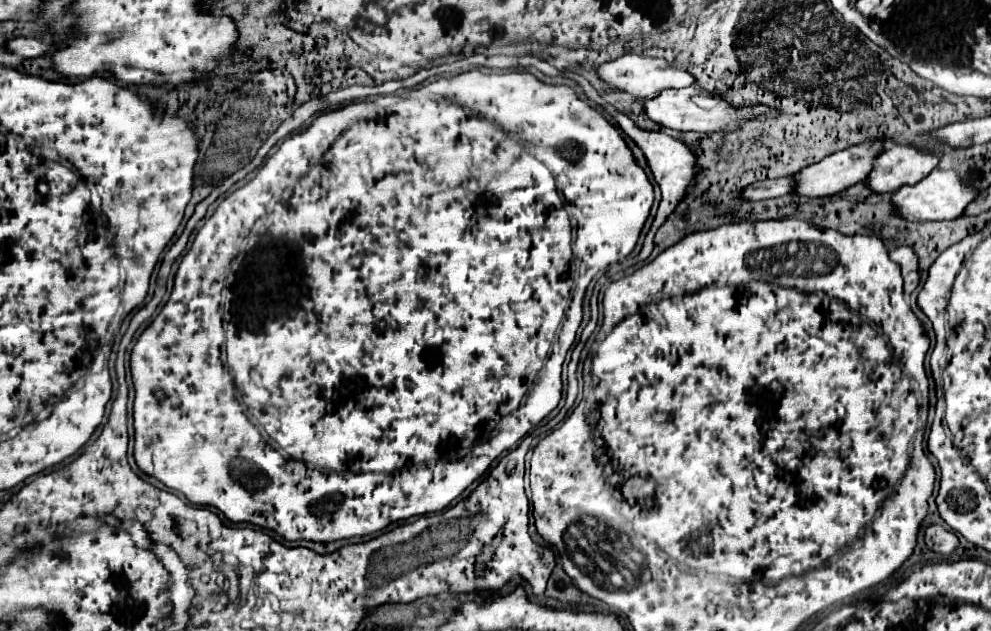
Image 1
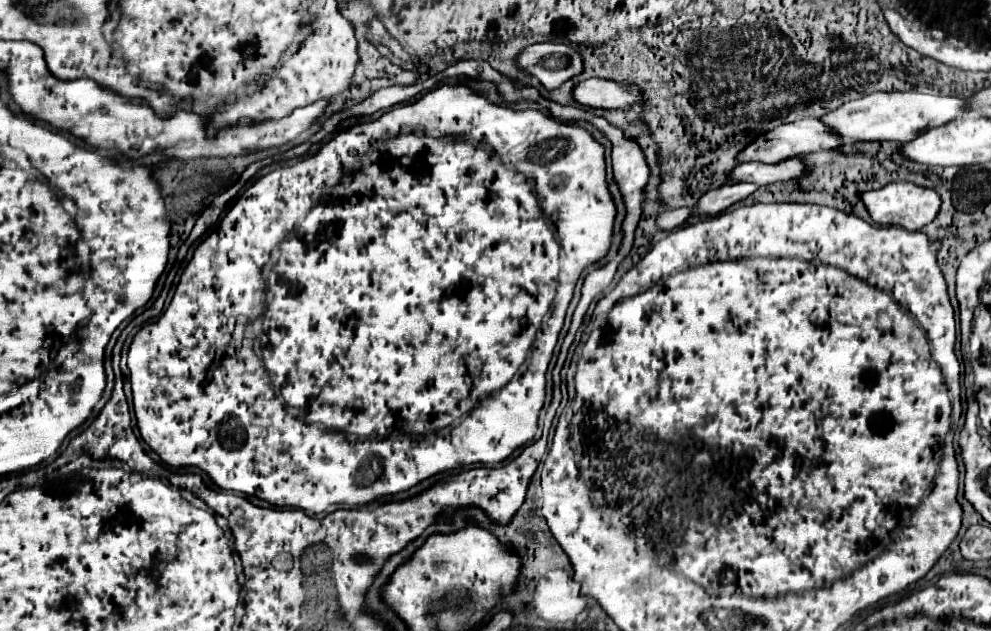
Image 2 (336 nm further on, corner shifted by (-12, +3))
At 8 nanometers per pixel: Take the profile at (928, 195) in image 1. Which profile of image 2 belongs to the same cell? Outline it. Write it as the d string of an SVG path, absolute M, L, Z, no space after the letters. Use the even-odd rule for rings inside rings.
M892 182L892 186L884 186L880 190L870 190L862 194L862 200L868 208L870 218L882 226L902 226L904 230L920 230L930 224L940 210L940 196L934 190L912 186L908 182Z

